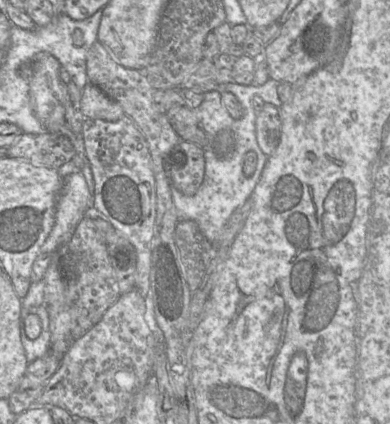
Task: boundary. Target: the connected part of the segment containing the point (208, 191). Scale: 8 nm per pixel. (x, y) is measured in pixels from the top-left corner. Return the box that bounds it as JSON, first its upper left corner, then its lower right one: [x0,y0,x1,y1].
[171,79,282,244]

